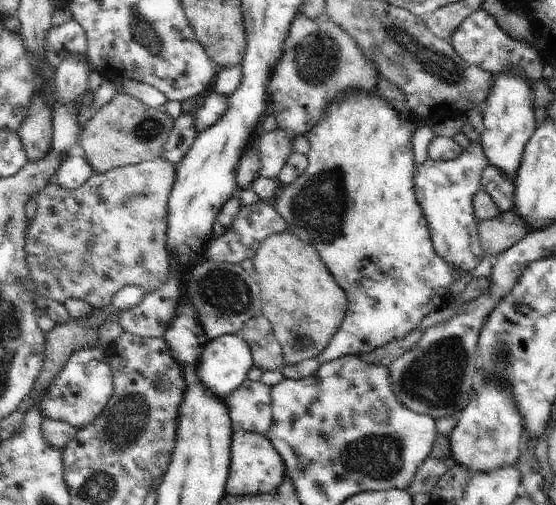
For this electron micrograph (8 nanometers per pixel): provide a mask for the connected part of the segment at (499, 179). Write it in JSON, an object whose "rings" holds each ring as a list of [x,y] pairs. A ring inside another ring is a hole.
{"rings":[[[488,165],[481,174],[481,188],[495,200],[499,212],[513,209],[515,200],[515,180],[497,170],[497,166]]]}

